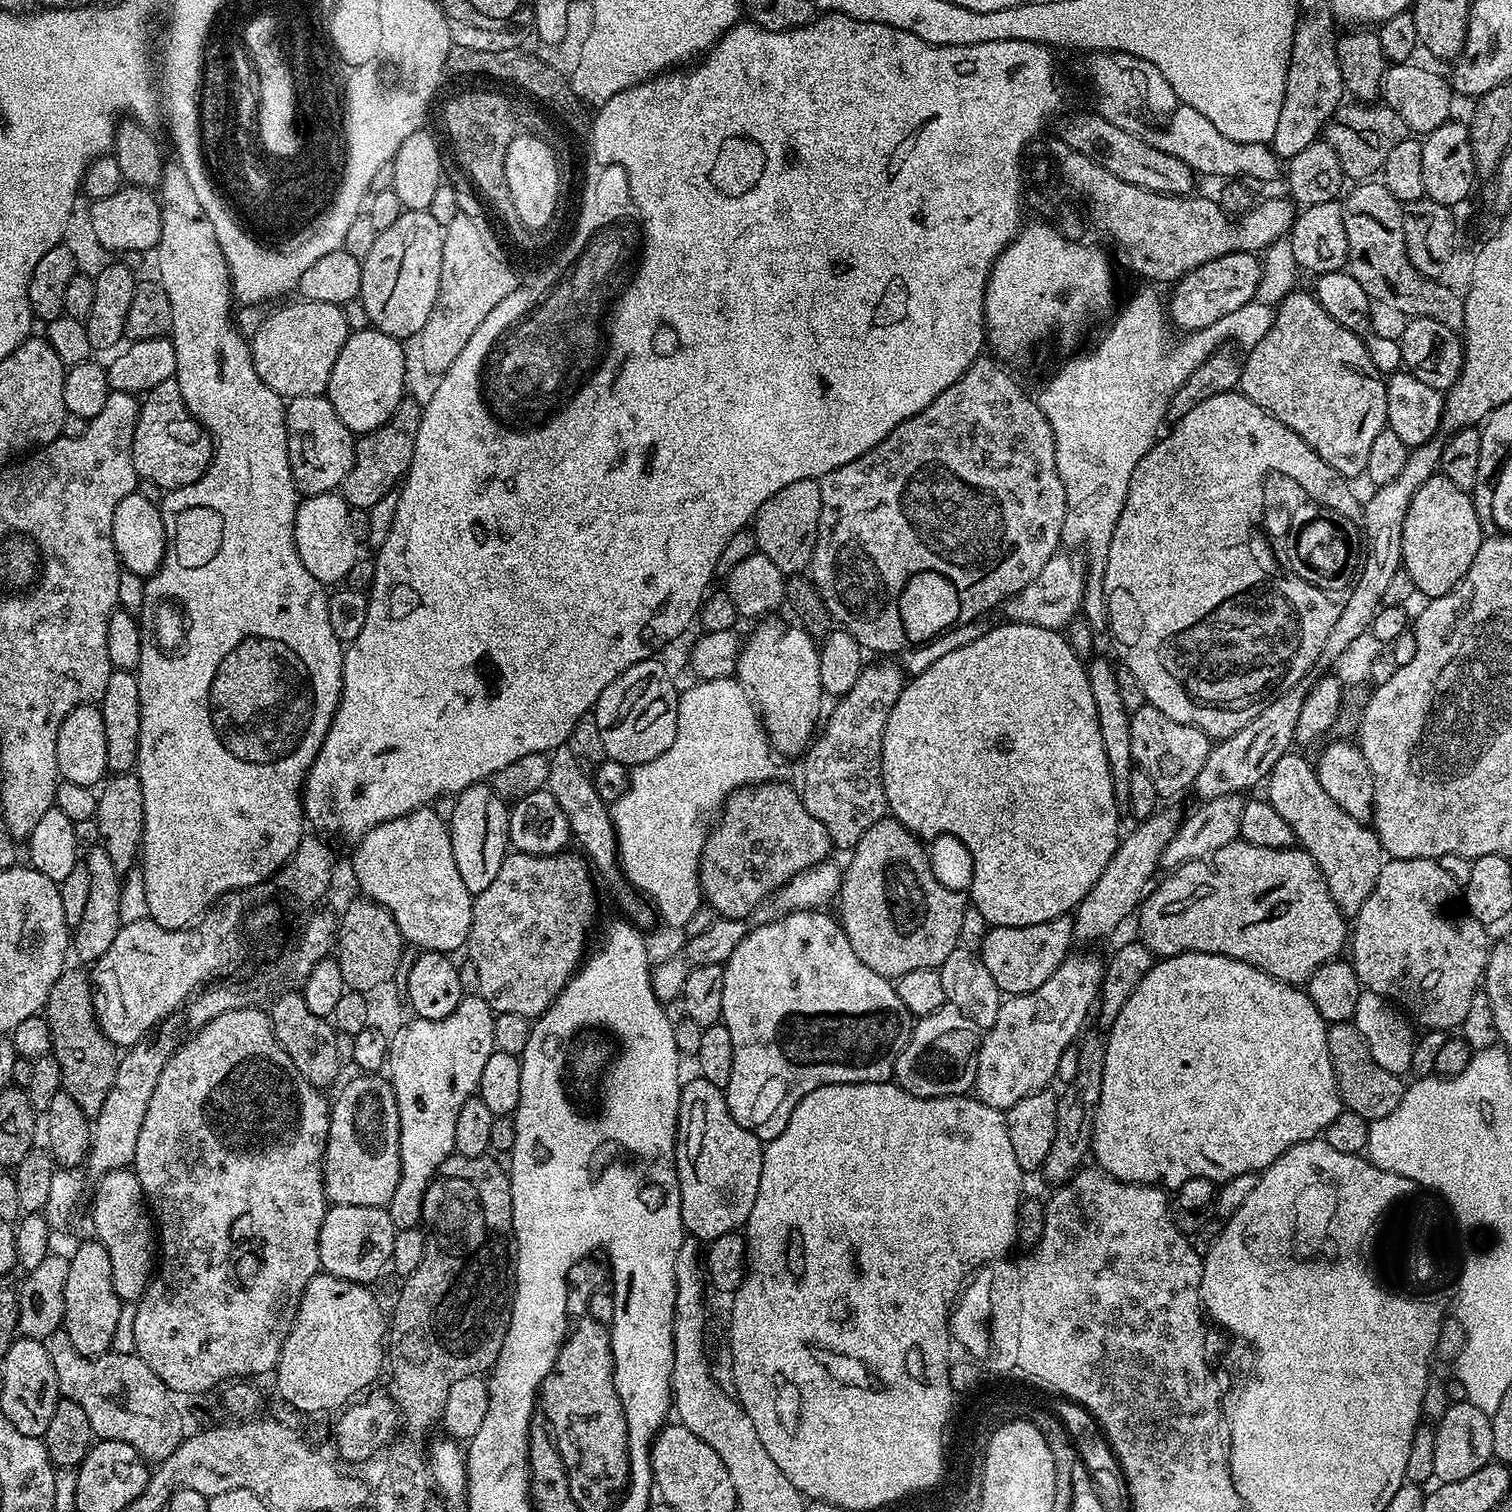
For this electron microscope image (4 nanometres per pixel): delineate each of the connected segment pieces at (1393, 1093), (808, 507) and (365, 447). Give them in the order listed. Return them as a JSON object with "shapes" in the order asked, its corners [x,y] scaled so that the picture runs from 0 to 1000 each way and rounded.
{"shapes":[[[[894,676],[878,677],[878,694],[886,727],[891,735],[901,737],[901,739],[907,742],[917,739],[917,737],[919,737],[919,734],[922,734],[922,731],[927,729],[929,715],[909,702],[903,688]]],[[[528,317],[517,321],[515,327],[510,328],[500,339],[499,351],[501,364],[515,377],[519,380],[529,380],[536,374],[538,361],[541,356],[541,343],[544,340],[542,318]]],[[[268,263],[265,265],[263,271],[261,271],[259,276],[253,282],[250,282],[250,284],[241,286],[236,290],[234,306],[226,321],[226,327],[231,337],[246,336],[250,329],[255,329],[255,327],[267,318],[274,303],[276,282],[279,282],[280,276],[278,265]]]]}

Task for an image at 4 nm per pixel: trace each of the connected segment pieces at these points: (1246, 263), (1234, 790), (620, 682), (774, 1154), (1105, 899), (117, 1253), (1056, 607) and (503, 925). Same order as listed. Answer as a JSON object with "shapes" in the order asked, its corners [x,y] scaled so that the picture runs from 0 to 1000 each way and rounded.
{"shapes":[[[[815,167],[803,171],[797,175],[787,179],[774,188],[775,196],[771,198],[772,208],[774,214],[778,214],[783,220],[791,220],[794,217],[800,216],[806,213],[806,210],[830,198],[834,181],[834,171],[829,167]]],[[[860,450],[853,457],[837,467],[837,470],[825,478],[821,483],[802,491],[798,504],[795,504],[795,509],[792,509],[792,515],[790,519],[790,524],[794,526],[793,528],[798,530],[806,526],[819,526],[822,524],[821,522],[832,518],[834,519],[845,503],[855,494],[860,470],[866,456],[866,450]]],[[[432,435],[417,440],[411,446],[406,448],[406,451],[401,454],[401,456],[398,456],[393,469],[393,473],[396,478],[396,483],[398,485],[398,493],[401,502],[420,507],[430,504],[435,501],[435,499],[443,496],[446,491],[446,485],[448,483],[450,458],[446,451],[442,448],[441,443],[435,437],[436,436]]],[[[573,716],[572,717],[541,718],[541,721],[536,721],[536,724],[533,724],[533,726],[530,726],[530,729],[528,729],[528,731],[525,731],[525,734],[522,737],[522,742],[520,742],[520,747],[517,747],[517,750],[515,750],[515,753],[512,753],[505,757],[504,779],[501,782],[501,792],[499,792],[499,800],[496,800],[496,806],[493,810],[495,832],[492,847],[489,849],[489,853],[483,858],[484,874],[481,876],[481,889],[484,891],[484,913],[487,915],[485,923],[493,933],[496,940],[499,940],[499,946],[501,946],[501,951],[504,951],[504,956],[507,956],[507,962],[509,962],[509,964],[512,964],[512,967],[515,967],[515,972],[517,972],[517,975],[520,975],[520,978],[522,978],[522,980],[525,980],[525,983],[528,985],[530,989],[535,993],[543,992],[544,993],[549,993],[558,999],[561,995],[561,992],[567,992],[567,987],[565,987],[565,984],[585,983],[585,981],[589,981],[589,978],[599,978],[599,974],[608,974],[608,968],[620,968],[622,930],[612,930],[612,909],[622,907],[619,905],[627,905],[626,900],[624,900],[624,880],[628,884],[632,882],[631,872],[632,872],[632,868],[636,864],[640,853],[644,851],[644,848],[649,843],[649,840],[655,839],[657,836],[672,835],[676,829],[675,819],[673,814],[671,814],[669,815],[669,820],[667,821],[664,829],[660,829],[658,832],[655,832],[654,834],[648,834],[647,837],[646,836],[643,837],[643,839],[641,839],[640,841],[636,845],[635,849],[633,850],[632,854],[631,854],[631,852],[628,852],[627,847],[630,845],[632,848],[632,843],[626,844],[626,849],[624,849],[624,825],[627,823],[628,829],[631,829],[630,827],[632,827],[635,824],[635,827],[632,827],[632,828],[636,829],[638,824],[643,824],[644,820],[647,820],[647,821],[649,820],[649,816],[644,816],[644,815],[651,815],[651,796],[653,796],[653,799],[657,799],[656,798],[657,796],[657,791],[660,791],[660,774],[665,774],[665,761],[671,760],[668,758],[667,739],[662,733],[657,731],[652,731],[648,727],[644,726],[640,724],[637,725],[624,725],[623,726],[607,726],[604,724],[597,721],[592,716],[585,716],[583,717]]],[[[765,536],[761,542],[753,543],[751,548],[741,555],[738,559],[737,567],[734,567],[734,570],[731,570],[731,575],[729,575],[729,581],[724,583],[718,594],[716,594],[716,597],[710,601],[709,618],[712,622],[731,621],[748,603],[749,605],[753,601],[760,587],[759,581],[768,573],[769,563],[776,554],[781,543],[781,538]]],[[[87,773],[73,774],[65,778],[61,795],[62,817],[73,830],[76,855],[81,862],[88,862],[95,857],[103,837],[103,813],[95,793],[95,788]]],[[[704,364],[699,364],[694,372],[689,374],[689,380],[687,380],[687,382],[681,385],[681,388],[664,397],[663,405],[664,405],[665,411],[704,417],[711,407],[715,407],[718,388],[718,373],[716,370],[711,370],[706,366],[709,367]]],[[[371,562],[366,566],[354,566],[337,563],[332,573],[329,573],[327,583],[314,591],[308,632],[316,639],[316,658],[325,665],[326,670],[359,672],[387,634],[389,616],[394,608],[394,587],[392,585],[390,572],[383,565],[377,564]]]]}

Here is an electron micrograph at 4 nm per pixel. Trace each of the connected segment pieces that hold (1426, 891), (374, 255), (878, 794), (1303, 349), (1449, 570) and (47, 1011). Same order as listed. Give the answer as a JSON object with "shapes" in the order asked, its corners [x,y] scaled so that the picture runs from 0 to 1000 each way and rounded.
{"shapes":[[[[935,567],[935,569],[921,569],[916,568],[913,573],[913,577],[911,578],[911,585],[906,589],[906,593],[901,597],[900,601],[896,604],[893,611],[893,637],[894,641],[897,643],[900,651],[903,654],[908,655],[909,657],[916,659],[917,661],[923,663],[937,678],[942,677],[941,679],[944,681],[963,681],[965,681],[966,677],[970,673],[970,670],[972,669],[972,660],[979,653],[981,647],[981,640],[984,638],[984,630],[985,629],[985,621],[984,622],[985,614],[972,606],[970,603],[964,601],[964,582],[960,579],[954,574],[952,568],[941,569]]],[[[268,139],[258,152],[249,154],[247,163],[239,173],[239,189],[237,196],[244,208],[245,216],[265,226],[270,226],[272,222],[272,224],[277,223],[290,197],[294,151],[294,149],[290,148],[282,139]]],[[[572,438],[567,451],[551,465],[553,466],[548,477],[546,474],[541,486],[531,498],[532,532],[546,546],[551,562],[565,561],[578,544],[585,542],[587,531],[583,520],[583,485],[586,475],[589,475],[589,470],[591,470],[591,464],[594,464],[599,452],[599,445],[595,438]]],[[[855,192],[843,203],[844,210],[837,222],[824,233],[820,242],[819,259],[835,269],[845,279],[853,282],[872,303],[890,316],[902,315],[909,290],[917,281],[917,251],[907,239],[903,226],[886,215],[875,204],[867,192]]],[[[950,313],[938,321],[933,332],[933,337],[930,337],[930,345],[927,345],[927,375],[931,378],[933,382],[935,382],[935,388],[940,395],[953,394],[962,390],[970,377],[972,377],[972,372],[975,372],[975,366],[978,366],[978,361],[982,356],[973,327],[963,321],[959,316]]],[[[43,640],[42,644],[33,652],[32,662],[28,669],[33,679],[34,687],[34,698],[40,706],[40,718],[46,724],[59,739],[62,739],[75,718],[75,710],[78,710],[79,698],[73,686],[66,680],[63,675],[63,666],[61,662],[61,649],[58,642],[53,640]]]]}

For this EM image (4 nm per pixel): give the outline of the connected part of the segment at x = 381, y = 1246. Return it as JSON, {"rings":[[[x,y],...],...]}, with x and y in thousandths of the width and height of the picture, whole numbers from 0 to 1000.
{"rings":[[[219,797],[211,815],[211,833],[214,841],[235,849],[248,850],[248,847],[259,835],[261,819],[263,813],[256,798]]]}

